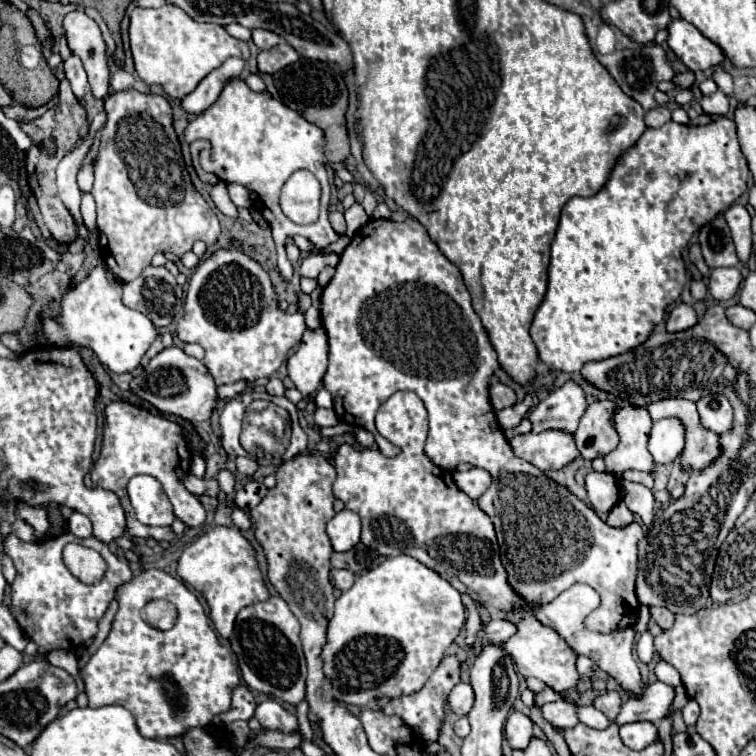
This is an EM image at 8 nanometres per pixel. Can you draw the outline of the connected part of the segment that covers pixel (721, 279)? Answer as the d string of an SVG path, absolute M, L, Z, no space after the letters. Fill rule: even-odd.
M714 268L708 290L714 300L722 302L722 300L730 300L738 292L740 282L742 282L742 274L738 268Z

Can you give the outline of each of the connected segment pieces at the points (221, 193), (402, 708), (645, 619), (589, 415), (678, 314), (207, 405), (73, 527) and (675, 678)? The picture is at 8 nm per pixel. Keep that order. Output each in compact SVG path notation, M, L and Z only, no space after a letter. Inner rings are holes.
M218 182L216 186L212 186L210 196L212 196L212 200L214 200L216 208L218 208L224 216L238 216L238 210L236 210L236 206L234 206L234 204L232 204L232 200L230 200L230 196L228 196L228 192L226 192L226 184L224 184L224 182Z
M446 656L440 666L436 668L436 672L428 678L426 686L412 696L400 696L400 698L388 698L382 696L378 698L384 704L384 712L386 714L398 714L406 720L406 724L410 724L424 740L438 740L438 732L440 732L440 720L444 716L444 706L448 700L448 692L460 682L460 662L456 660L456 656Z
M640 605L640 608L638 608L638 618L636 624L633 626L634 630L640 633L647 631L649 620L649 608L645 605Z
M614 400L592 402L580 418L578 430L574 432L576 446L586 460L606 456L618 446L618 432L614 432L612 416L620 406Z
M678 304L666 320L666 330L668 332L682 332L686 328L692 328L696 322L698 322L698 318L696 318L694 308L688 304Z
M170 346L170 348L162 350L160 354L156 354L150 360L150 364L144 370L140 370L140 374L134 376L130 390L136 396L148 400L160 412L180 416L188 422L208 420L208 416L212 414L212 410L216 408L216 402L218 402L216 386L214 386L210 372L206 370L206 366L176 346Z
M72 512L72 516L68 518L68 530L78 538L88 538L92 534L92 522L84 514Z
M662 660L656 664L656 670L654 670L654 672L656 672L658 680L660 680L660 682L664 682L664 684L670 684L670 686L674 686L674 688L682 684L682 682L680 682L678 672L676 672L670 664L666 664L666 662L662 662Z

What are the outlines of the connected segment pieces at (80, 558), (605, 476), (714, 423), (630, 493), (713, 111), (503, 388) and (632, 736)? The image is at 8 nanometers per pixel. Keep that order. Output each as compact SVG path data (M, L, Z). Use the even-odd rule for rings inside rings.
M70 544L64 548L64 564L84 584L96 584L106 572L106 562L92 548Z
M588 472L584 486L596 512L608 514L620 502L620 478L610 472Z
M706 394L696 402L702 426L714 434L728 432L732 428L732 406L724 394Z
M622 480L622 488L624 488L624 504L634 514L638 514L644 520L644 524L650 522L654 518L654 496L652 496L652 492L642 484L632 484L626 480Z
M718 90L718 92L710 94L710 96L704 96L700 104L702 104L702 110L706 114L710 114L710 116L726 116L730 112L728 96L722 90Z
M490 380L488 390L490 390L490 404L492 404L492 408L496 412L504 410L508 406L514 406L516 394L514 394L514 390L510 386L506 386L506 384L498 382L498 380Z
M634 722L620 728L620 738L632 750L644 750L656 740L656 726L652 722Z

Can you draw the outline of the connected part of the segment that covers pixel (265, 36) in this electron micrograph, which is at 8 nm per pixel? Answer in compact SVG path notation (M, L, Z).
M254 30L252 40L260 50L266 50L266 48L276 46L280 42L280 36L276 36L274 32L268 32L268 30Z

